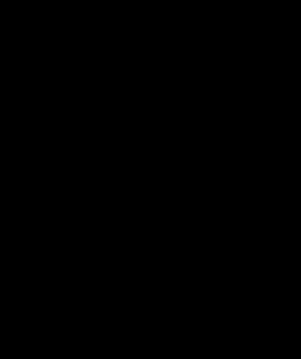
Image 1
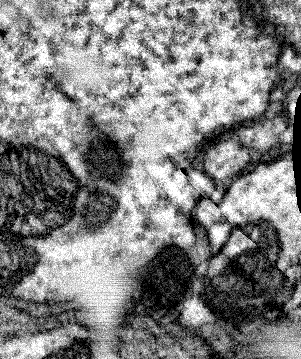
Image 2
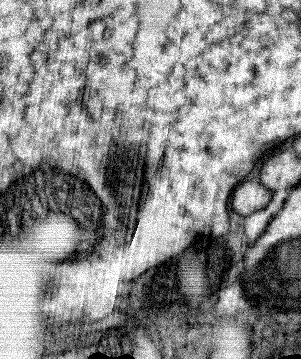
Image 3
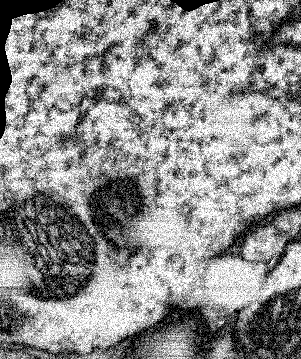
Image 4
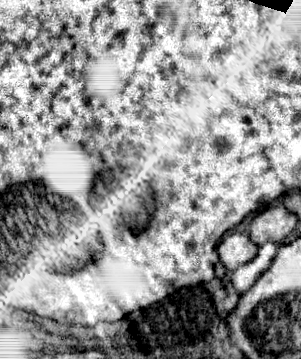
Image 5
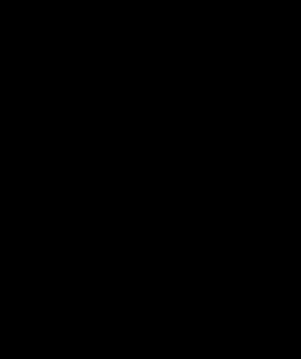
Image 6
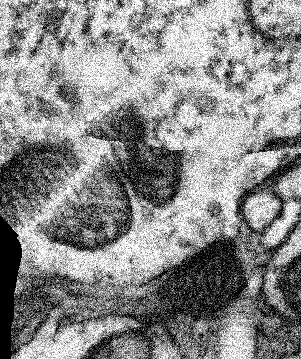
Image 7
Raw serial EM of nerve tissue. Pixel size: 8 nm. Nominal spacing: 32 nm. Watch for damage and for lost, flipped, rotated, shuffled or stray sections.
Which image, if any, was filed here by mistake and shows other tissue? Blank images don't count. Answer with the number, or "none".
none

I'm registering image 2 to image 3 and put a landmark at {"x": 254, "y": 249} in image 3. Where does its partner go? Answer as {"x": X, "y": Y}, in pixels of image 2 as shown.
{"x": 219, "y": 259}

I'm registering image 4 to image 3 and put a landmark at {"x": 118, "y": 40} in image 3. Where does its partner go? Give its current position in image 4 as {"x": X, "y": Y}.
{"x": 114, "y": 76}

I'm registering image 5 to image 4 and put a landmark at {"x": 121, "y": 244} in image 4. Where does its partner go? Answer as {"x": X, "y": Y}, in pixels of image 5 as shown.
{"x": 126, "y": 217}

